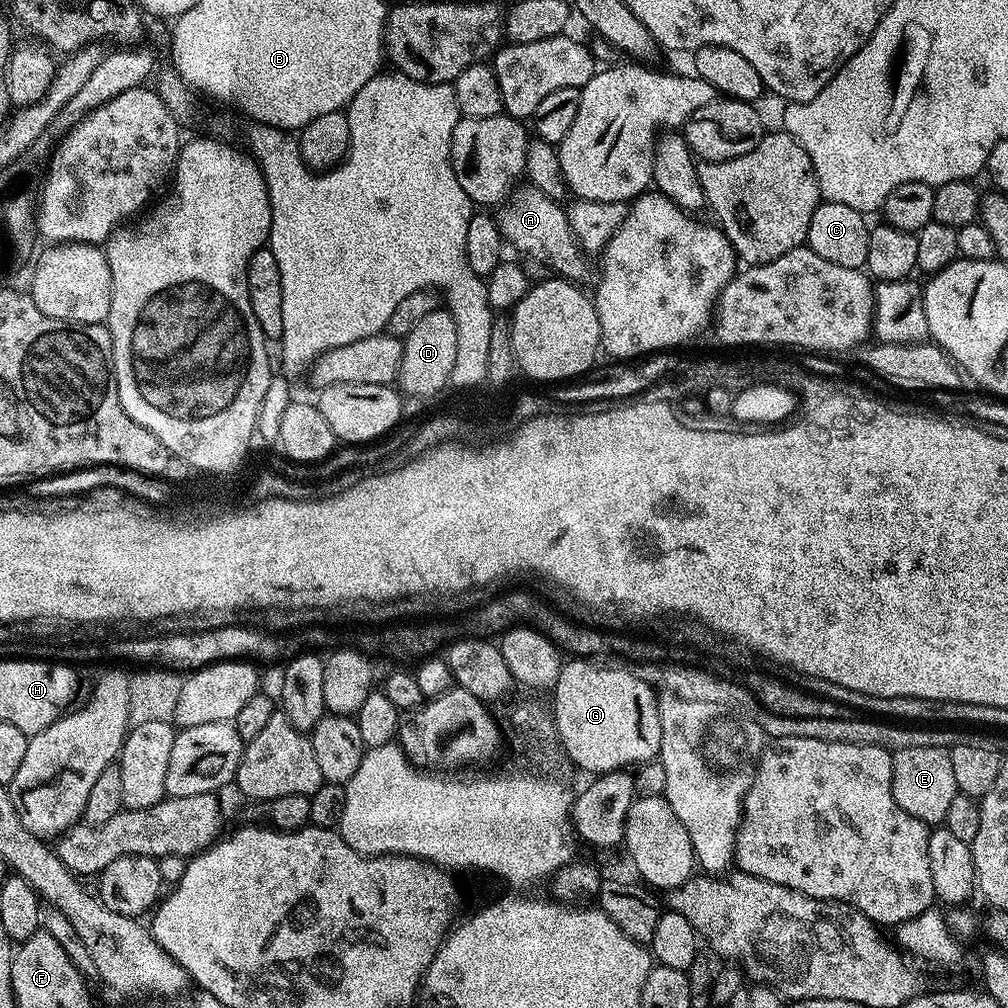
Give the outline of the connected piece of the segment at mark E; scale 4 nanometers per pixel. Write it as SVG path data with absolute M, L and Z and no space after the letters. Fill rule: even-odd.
M904 747L895 749L891 762L891 792L902 810L924 824L943 823L950 803L958 795L950 750L942 747Z

